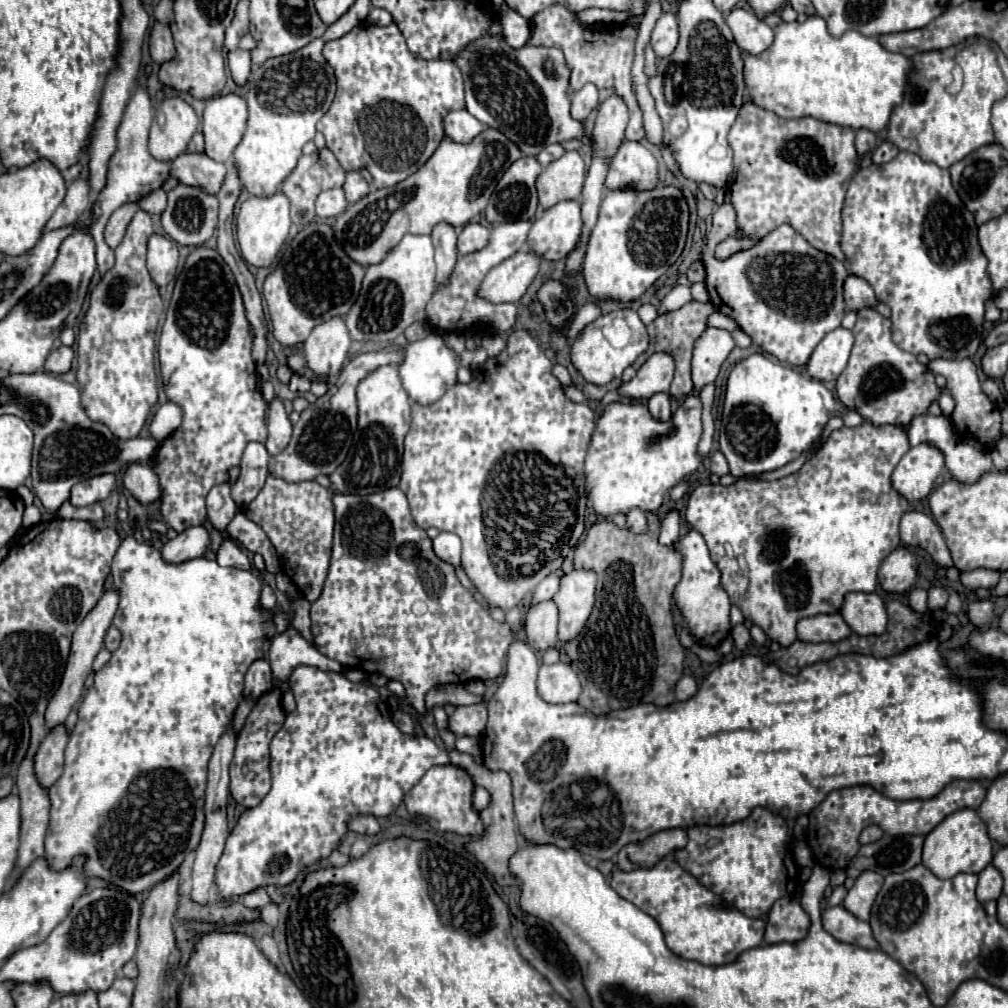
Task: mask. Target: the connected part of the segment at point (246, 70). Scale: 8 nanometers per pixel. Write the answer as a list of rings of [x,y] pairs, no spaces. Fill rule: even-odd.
[[[242,49],[228,51],[226,59],[228,59],[228,65],[230,65],[230,71],[232,71],[234,81],[236,81],[236,83],[248,81],[248,75],[250,75],[250,69],[252,69],[250,51],[242,51]]]

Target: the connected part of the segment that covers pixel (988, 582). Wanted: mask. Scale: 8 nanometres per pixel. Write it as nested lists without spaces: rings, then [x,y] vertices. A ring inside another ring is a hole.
[[[974,569],[974,571],[964,571],[960,581],[964,587],[976,591],[978,587],[994,589],[1000,579],[1000,571],[990,571],[990,569]]]

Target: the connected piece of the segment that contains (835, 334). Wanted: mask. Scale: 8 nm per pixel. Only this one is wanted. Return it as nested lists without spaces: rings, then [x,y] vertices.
[[[838,327],[830,331],[814,349],[806,369],[810,377],[818,381],[834,381],[848,365],[848,357],[854,345],[852,331]]]

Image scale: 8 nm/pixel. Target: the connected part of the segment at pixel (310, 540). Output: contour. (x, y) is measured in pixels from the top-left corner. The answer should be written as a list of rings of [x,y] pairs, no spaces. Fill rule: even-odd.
[[[268,477],[266,485],[260,489],[258,499],[254,499],[244,515],[258,523],[272,545],[276,547],[282,559],[282,571],[298,583],[298,589],[304,593],[308,601],[316,601],[322,593],[322,585],[328,575],[330,565],[330,549],[332,549],[332,529],[334,529],[334,507],[332,507],[332,491],[324,489],[316,481],[302,483],[286,483],[276,477]],[[298,567],[298,581],[296,581]]]

